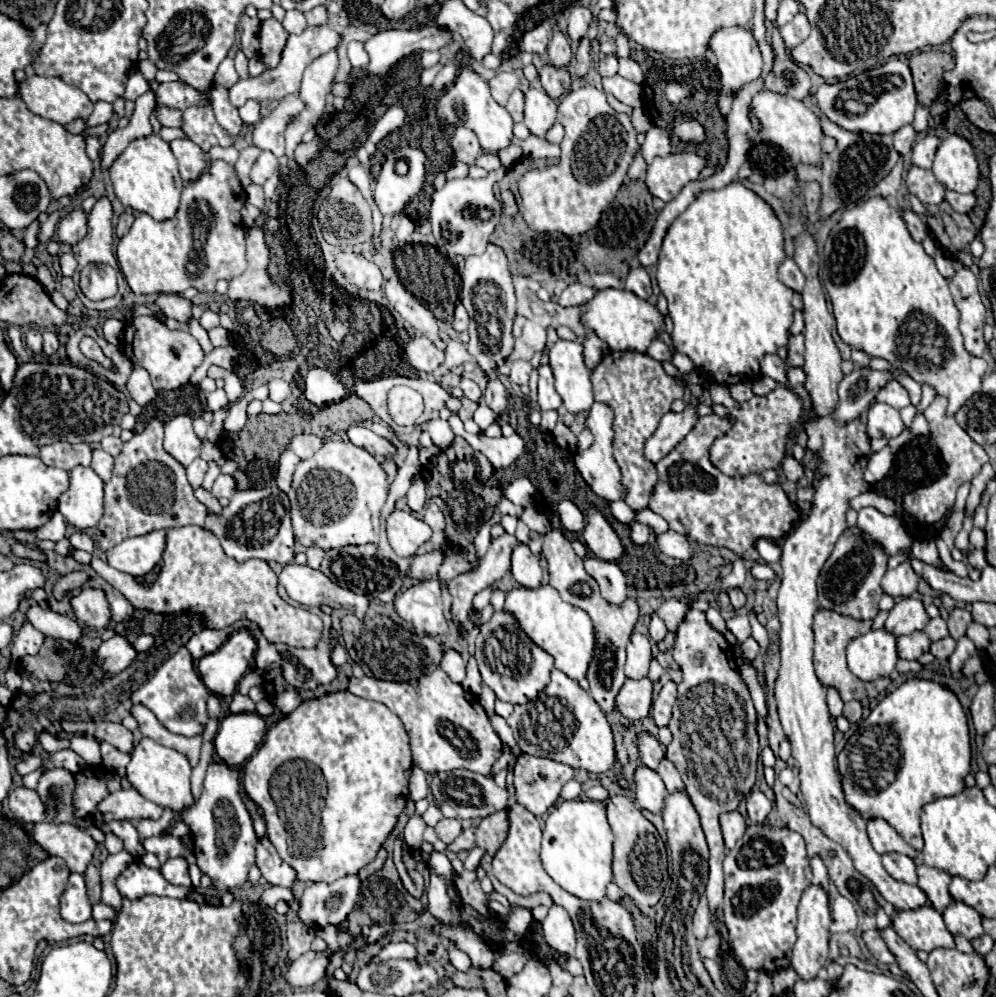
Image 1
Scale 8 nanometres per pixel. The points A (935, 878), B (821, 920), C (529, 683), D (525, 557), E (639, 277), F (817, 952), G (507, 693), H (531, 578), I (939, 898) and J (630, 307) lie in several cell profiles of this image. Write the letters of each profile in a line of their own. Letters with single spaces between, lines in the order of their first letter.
A I
B F
C G
D H
E
J

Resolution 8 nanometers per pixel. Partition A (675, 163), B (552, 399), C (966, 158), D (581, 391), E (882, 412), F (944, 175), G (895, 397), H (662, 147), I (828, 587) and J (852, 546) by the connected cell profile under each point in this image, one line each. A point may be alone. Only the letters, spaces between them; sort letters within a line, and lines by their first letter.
A
B
C F
D
E
G
H
I J

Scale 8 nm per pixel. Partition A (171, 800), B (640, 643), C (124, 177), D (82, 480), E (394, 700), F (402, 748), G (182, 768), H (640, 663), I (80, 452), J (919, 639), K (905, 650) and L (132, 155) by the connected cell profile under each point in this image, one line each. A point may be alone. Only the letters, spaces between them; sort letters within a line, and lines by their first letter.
A G
B H
C L
D
E
F
I
J K

